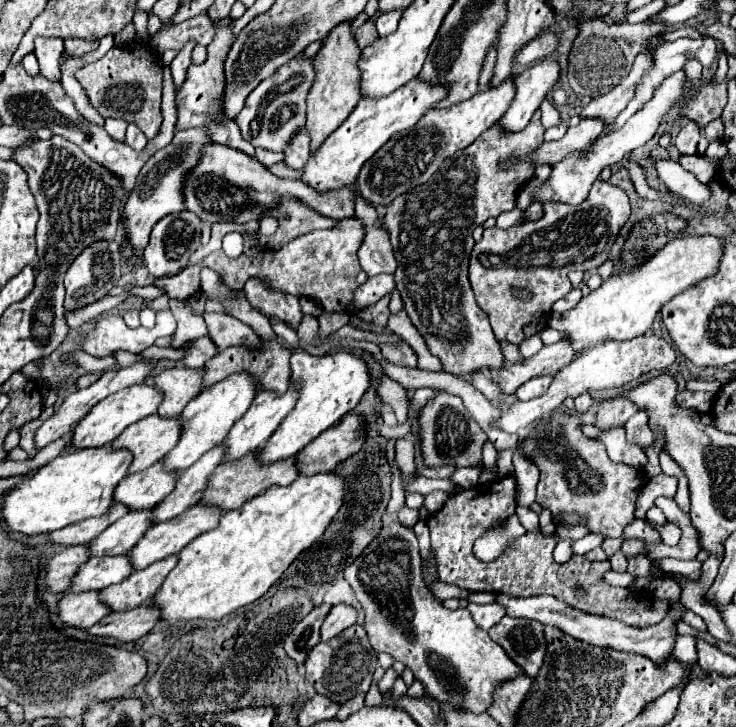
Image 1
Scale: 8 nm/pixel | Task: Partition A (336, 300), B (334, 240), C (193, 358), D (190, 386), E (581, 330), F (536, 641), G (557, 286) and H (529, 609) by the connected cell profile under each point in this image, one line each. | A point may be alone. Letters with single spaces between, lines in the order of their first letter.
A B
C
D
E
F
G
H

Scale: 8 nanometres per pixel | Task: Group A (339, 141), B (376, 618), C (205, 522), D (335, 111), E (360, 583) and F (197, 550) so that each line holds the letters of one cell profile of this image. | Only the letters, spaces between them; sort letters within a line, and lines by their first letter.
A
B E
C
D
F

